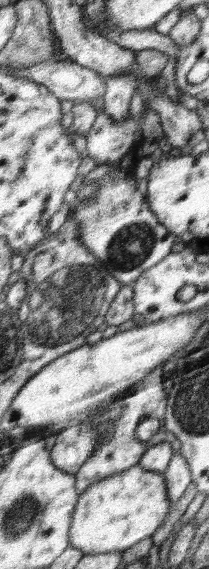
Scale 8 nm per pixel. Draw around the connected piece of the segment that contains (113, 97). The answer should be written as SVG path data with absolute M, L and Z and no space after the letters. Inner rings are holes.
M122 73L105 77L107 93L105 94L105 110L117 121L125 121L130 117L130 102L136 94L139 82L132 73Z

